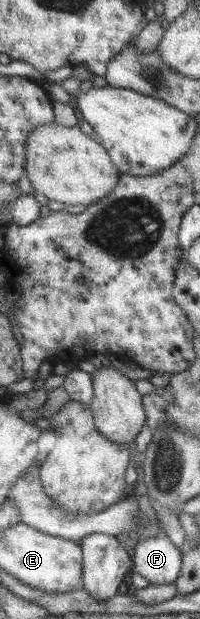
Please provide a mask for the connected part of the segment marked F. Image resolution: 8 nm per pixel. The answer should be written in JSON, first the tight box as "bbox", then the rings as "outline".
{"bbox":[131,533,182,584],"outline":[[[164,533],[140,538],[131,559],[133,572],[150,584],[172,583],[179,577],[182,552]]]}

